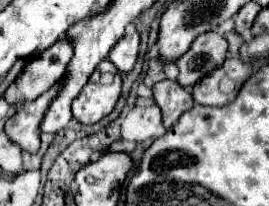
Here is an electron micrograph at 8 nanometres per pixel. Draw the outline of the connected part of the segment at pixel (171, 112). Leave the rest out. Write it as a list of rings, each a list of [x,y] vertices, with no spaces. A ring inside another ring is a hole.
[[[168,79],[160,81],[152,87],[152,93],[156,105],[162,111],[162,121],[166,129],[170,129],[180,119],[180,115],[194,105],[192,95],[176,81],[168,81]]]

